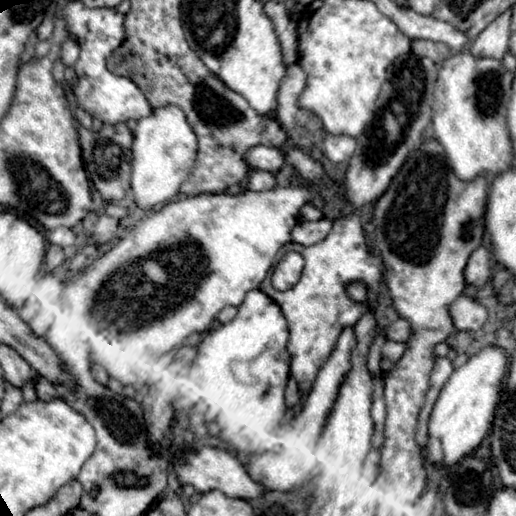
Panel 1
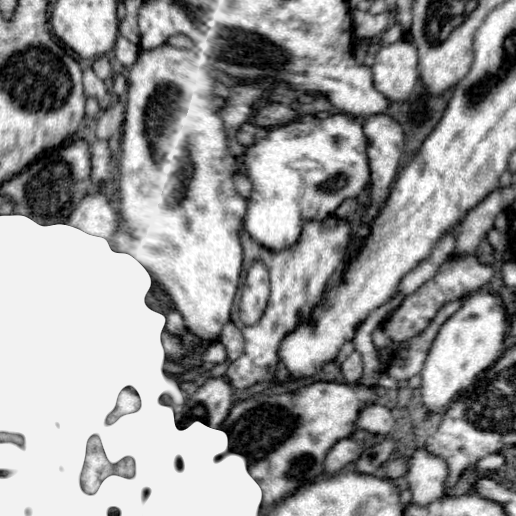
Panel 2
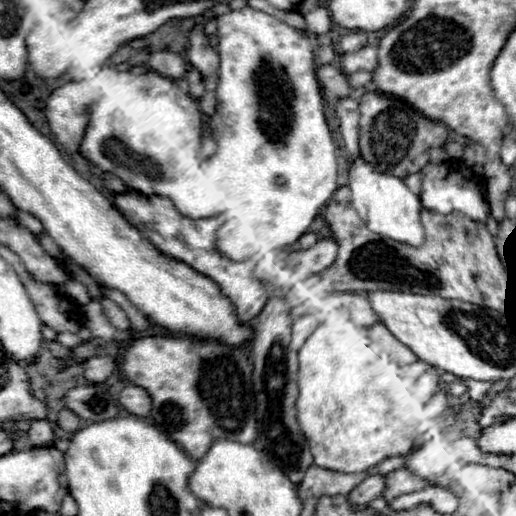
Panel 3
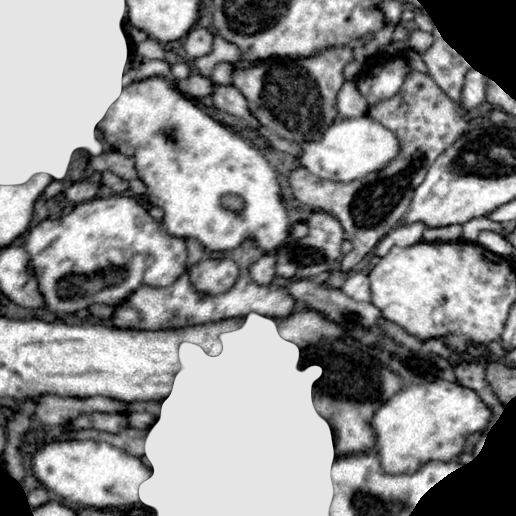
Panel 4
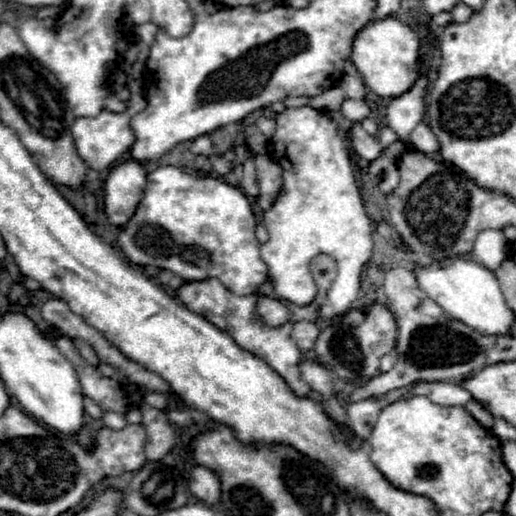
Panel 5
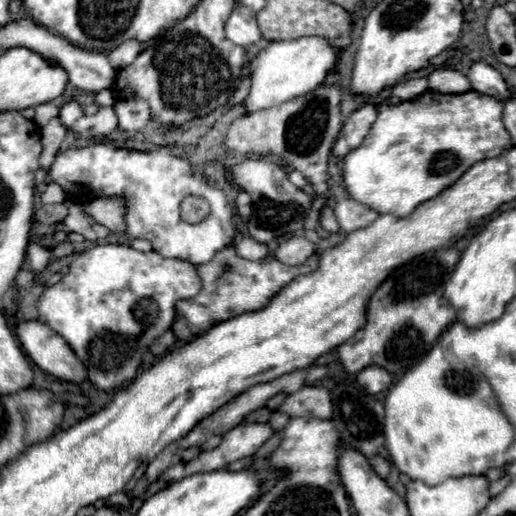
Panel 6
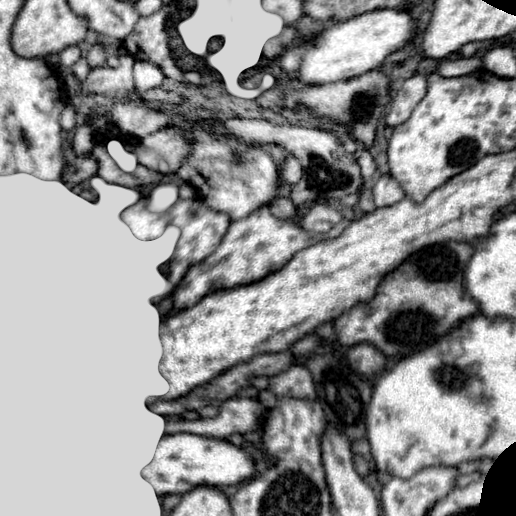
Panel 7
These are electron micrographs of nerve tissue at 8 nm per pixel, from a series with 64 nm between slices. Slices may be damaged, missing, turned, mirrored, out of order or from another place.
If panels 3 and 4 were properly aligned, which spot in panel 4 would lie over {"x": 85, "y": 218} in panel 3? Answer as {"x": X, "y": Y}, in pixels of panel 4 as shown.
{"x": 105, "y": 358}

